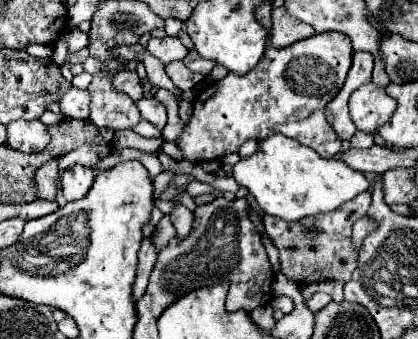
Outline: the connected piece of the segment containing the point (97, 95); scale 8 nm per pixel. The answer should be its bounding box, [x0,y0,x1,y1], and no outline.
[89,75,141,131]

